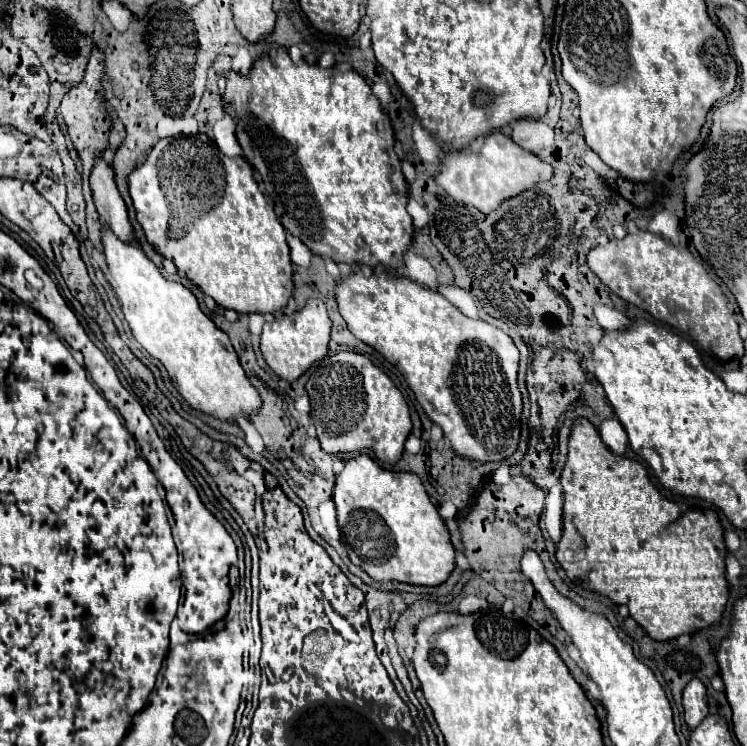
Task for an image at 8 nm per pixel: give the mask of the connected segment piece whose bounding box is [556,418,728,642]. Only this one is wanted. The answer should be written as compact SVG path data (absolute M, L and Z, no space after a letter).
M584 418L576 420L572 428L568 460L560 482L564 488L564 530L558 542L556 560L572 582L582 582L588 590L628 606L630 616L656 642L694 634L720 622L728 602L728 548L716 512L698 509L680 512L674 502L658 492L640 462L612 454L596 428Z

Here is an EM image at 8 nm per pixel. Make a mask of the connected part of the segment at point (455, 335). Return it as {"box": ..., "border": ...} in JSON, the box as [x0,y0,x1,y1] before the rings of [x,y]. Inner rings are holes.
{"box":[336,270,520,462],"border":[[[356,270],[336,286],[336,302],[350,332],[402,372],[426,416],[444,430],[444,438],[458,456],[498,462],[518,450],[520,354],[506,332],[464,316],[442,294],[406,276],[380,274],[372,280]]]}

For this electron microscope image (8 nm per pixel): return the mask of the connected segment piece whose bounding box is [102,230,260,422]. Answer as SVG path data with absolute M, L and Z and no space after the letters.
M102 230L102 244L106 254L106 264L110 272L110 284L116 292L116 298L122 306L122 312L132 328L134 338L148 350L150 356L158 358L168 370L168 376L180 396L190 404L190 408L210 414L224 422L236 422L238 418L248 418L260 410L260 394L250 384L244 368L238 362L238 356L230 344L230 338L216 328L216 324L200 310L196 296L178 282L168 282L160 270L150 262L142 248L134 244L124 244L112 236L112 232Z

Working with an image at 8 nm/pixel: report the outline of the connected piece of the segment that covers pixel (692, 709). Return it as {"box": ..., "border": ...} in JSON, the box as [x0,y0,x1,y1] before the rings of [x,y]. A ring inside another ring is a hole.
{"box":[684,678,708,730],"border":[[[692,678],[690,684],[684,688],[684,720],[690,730],[694,730],[706,716],[708,716],[708,704],[706,704],[706,688],[698,678]]]}

